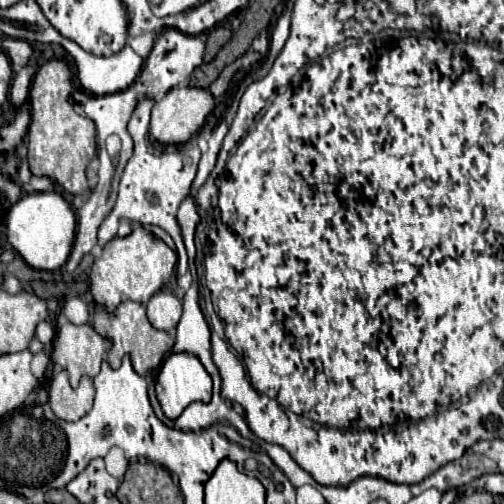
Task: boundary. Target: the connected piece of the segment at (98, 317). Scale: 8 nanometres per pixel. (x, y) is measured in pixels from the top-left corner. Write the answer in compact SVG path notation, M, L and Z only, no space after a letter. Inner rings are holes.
M124 302L112 314L108 314L104 308L96 306L92 326L98 334L102 334L106 338L112 338L112 348L108 352L108 364L112 368L118 368L120 362L122 362L122 356L130 354L132 366L140 376L146 376L148 372L156 372L160 368L160 362L164 360L164 356L172 350L172 342L174 342L172 334L156 330L150 324L150 320L146 318L144 306L138 304L138 302Z

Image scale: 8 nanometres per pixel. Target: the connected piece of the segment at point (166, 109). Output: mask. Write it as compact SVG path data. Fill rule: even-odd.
M174 88L170 90L162 100L158 100L152 108L150 118L150 134L160 144L184 144L192 138L194 132L204 124L206 116L214 108L214 98L208 94L208 90L202 88Z

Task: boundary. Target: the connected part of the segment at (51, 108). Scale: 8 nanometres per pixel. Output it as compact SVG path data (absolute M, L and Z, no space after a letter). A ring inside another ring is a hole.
M50 60L42 64L34 76L30 90L32 104L32 124L28 132L28 162L32 174L48 174L52 180L64 186L70 194L78 196L88 190L86 166L96 154L96 126L90 118L84 118L74 112L68 102L72 92L72 70L62 60ZM50 152L56 166L50 166Z

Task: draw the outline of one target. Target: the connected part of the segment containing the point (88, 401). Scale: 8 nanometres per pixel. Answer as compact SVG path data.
M60 370L52 382L50 382L50 408L52 412L62 418L74 422L76 418L82 418L90 408L92 408L92 398L94 398L94 384L92 378L88 378L88 384L80 380L78 388L72 388L68 382L68 372Z

